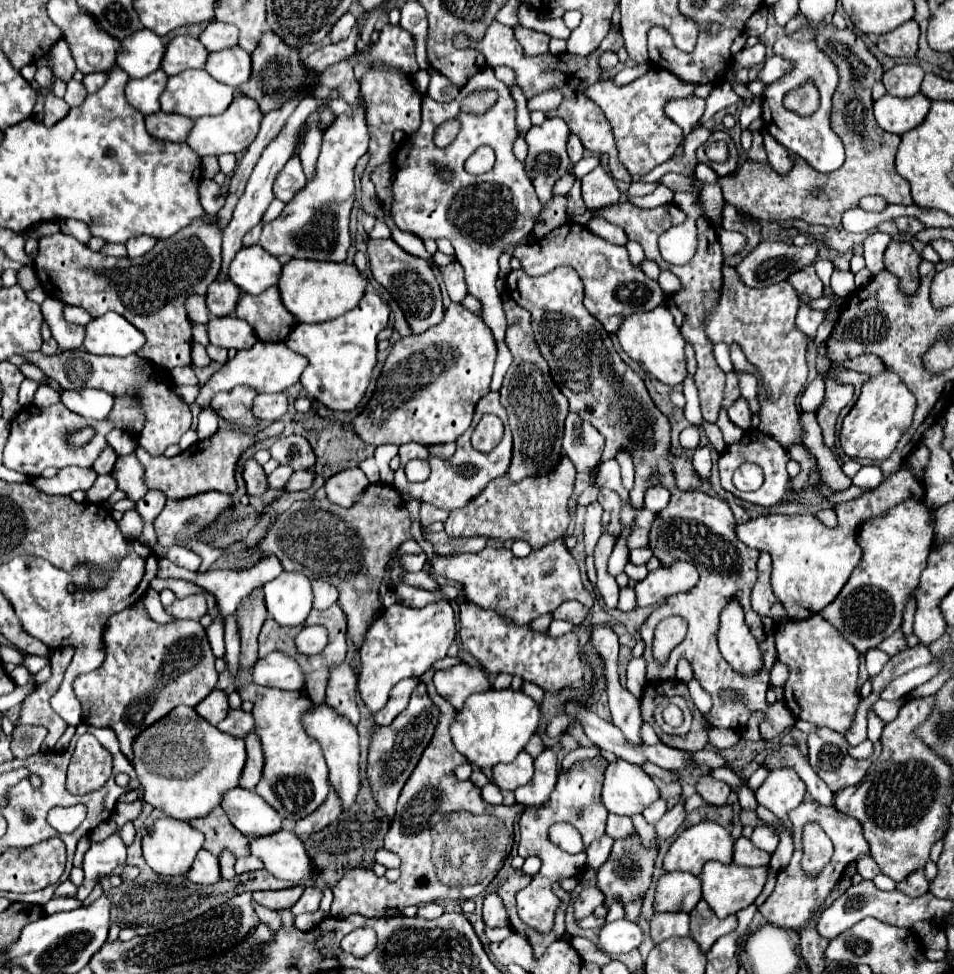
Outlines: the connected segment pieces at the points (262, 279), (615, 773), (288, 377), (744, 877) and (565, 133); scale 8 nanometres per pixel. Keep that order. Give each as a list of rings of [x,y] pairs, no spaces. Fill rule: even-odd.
[[[259,245],[243,247],[229,267],[229,279],[249,295],[261,295],[267,287],[277,285],[279,275],[279,259]]]
[[[617,759],[605,769],[603,803],[609,813],[633,817],[643,813],[643,809],[647,809],[659,797],[657,785],[639,765]]]
[[[257,341],[251,349],[243,349],[237,351],[237,355],[233,359],[229,359],[221,371],[217,371],[211,381],[201,387],[201,393],[197,397],[197,405],[205,405],[209,403],[219,391],[229,391],[235,385],[251,385],[255,389],[259,389],[261,393],[279,393],[289,389],[291,385],[295,385],[303,373],[303,369],[307,367],[307,359],[295,351],[291,351],[289,347],[285,347],[285,343],[263,343]]]
[[[709,861],[709,863],[705,863],[703,873],[701,873],[703,899],[709,903],[709,907],[715,911],[715,915],[719,919],[725,919],[727,915],[733,915],[739,909],[745,909],[747,905],[751,905],[763,891],[765,879],[767,879],[767,867],[749,869],[749,867],[739,867],[735,863],[721,865],[717,861]]]
[[[555,117],[555,119],[547,119],[543,125],[539,127],[531,127],[525,133],[525,141],[529,145],[529,155],[525,159],[525,171],[531,179],[531,183],[537,189],[537,195],[541,199],[541,203],[549,203],[549,199],[553,199],[553,183],[563,177],[567,173],[567,165],[569,165],[569,157],[567,157],[567,139],[569,139],[569,127],[563,119]]]

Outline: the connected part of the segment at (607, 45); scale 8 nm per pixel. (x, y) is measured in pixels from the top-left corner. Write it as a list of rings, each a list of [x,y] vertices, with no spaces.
[[[611,27],[609,35],[607,35],[607,37],[603,39],[603,43],[601,43],[601,49],[603,49],[603,51],[607,51],[607,49],[617,51],[621,45],[623,45],[623,35],[621,35],[621,31],[615,29],[615,27]]]

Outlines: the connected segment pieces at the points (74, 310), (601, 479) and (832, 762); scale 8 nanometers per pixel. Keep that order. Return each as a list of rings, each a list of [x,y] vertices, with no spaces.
[[[67,305],[67,307],[65,307],[65,319],[71,321],[71,323],[87,325],[89,319],[93,319],[93,317],[91,317],[85,309],[81,309],[81,307],[71,307],[71,305]]]
[[[615,459],[605,461],[597,467],[597,471],[593,471],[593,483],[595,485],[603,485],[607,489],[617,491],[625,501],[629,499],[629,493],[621,487],[621,473],[619,473],[619,463]]]
[[[821,727],[817,733],[811,733],[807,743],[809,743],[809,765],[825,783],[829,783],[833,793],[857,785],[865,777],[871,763],[881,753],[881,743],[877,741],[873,743],[871,757],[853,759],[847,753],[849,743],[845,741],[845,737],[825,727]]]

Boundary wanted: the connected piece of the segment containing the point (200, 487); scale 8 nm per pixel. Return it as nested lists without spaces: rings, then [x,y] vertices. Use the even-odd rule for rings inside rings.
[[[275,421],[269,427],[251,433],[251,431],[241,431],[239,427],[233,427],[229,423],[221,423],[219,431],[215,435],[211,435],[209,439],[197,441],[195,445],[191,445],[187,451],[181,451],[177,457],[169,459],[165,455],[161,457],[153,457],[149,455],[143,447],[139,447],[135,451],[139,463],[143,465],[145,473],[145,485],[147,489],[159,489],[165,493],[167,499],[185,499],[185,497],[193,497],[199,493],[207,493],[207,491],[221,491],[221,493],[235,493],[237,491],[237,481],[235,481],[235,469],[237,469],[237,461],[241,457],[243,451],[247,451],[251,445],[269,439],[269,437],[279,437],[285,429],[283,421]],[[151,483],[177,483],[177,485],[151,485]]]

